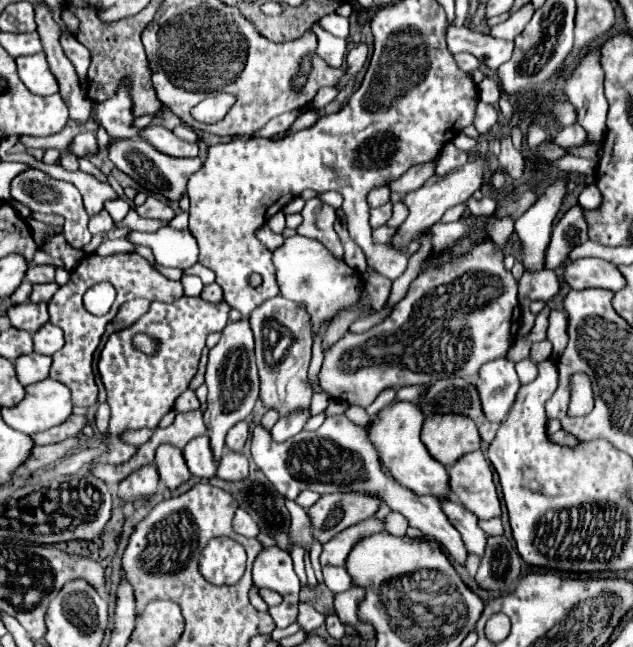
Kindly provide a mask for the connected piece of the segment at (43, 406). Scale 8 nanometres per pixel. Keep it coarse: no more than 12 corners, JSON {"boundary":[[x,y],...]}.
{"boundary":[[50,378],[2,408],[22,434],[44,432],[70,414],[70,390]]}

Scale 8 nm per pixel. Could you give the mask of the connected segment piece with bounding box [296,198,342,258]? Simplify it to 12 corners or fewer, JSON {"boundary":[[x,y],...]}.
{"boundary":[[318,198],[306,202],[298,234],[320,240],[342,258],[334,232],[336,210]]}

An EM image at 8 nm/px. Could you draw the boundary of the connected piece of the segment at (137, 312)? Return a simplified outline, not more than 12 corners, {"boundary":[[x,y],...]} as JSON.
{"boundary":[[132,300],[118,310],[106,340],[114,330],[130,326],[148,312],[148,300]]}

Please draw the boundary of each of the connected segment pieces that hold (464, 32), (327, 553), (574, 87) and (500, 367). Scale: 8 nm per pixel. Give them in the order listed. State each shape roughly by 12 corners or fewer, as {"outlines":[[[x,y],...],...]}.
{"outlines":[[[464,26],[446,28],[452,54],[474,54],[490,70],[508,62],[514,42]],[[368,518],[346,528],[320,554],[322,566],[344,566],[350,550],[382,530]],[[590,50],[564,80],[580,112],[584,144],[602,144],[608,104],[600,52]],[[506,358],[480,368],[476,390],[490,422],[508,416],[518,388]]]}

